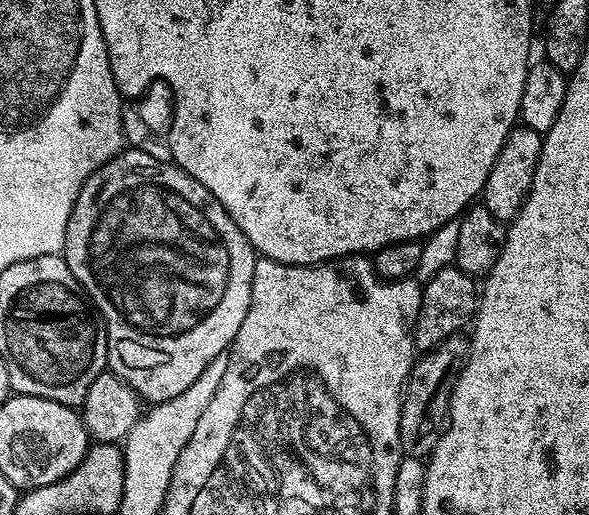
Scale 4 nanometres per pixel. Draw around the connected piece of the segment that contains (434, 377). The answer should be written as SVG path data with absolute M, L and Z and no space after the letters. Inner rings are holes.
M466 336L447 337L434 349L424 352L416 360L411 376L405 386L401 423L399 424L399 447L408 457L426 458L437 447L439 436L448 422L447 402L450 398L455 379L469 352Z

